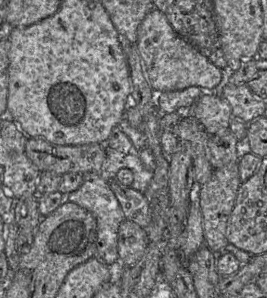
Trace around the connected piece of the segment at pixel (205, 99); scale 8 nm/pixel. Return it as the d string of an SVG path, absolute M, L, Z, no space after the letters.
M216 94L202 95L192 107L192 116L210 136L230 131L233 118L229 103Z

